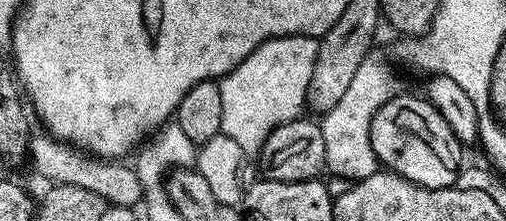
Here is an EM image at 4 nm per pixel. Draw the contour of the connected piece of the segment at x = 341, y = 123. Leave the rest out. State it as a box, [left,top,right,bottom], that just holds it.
[321,50,392,181]

